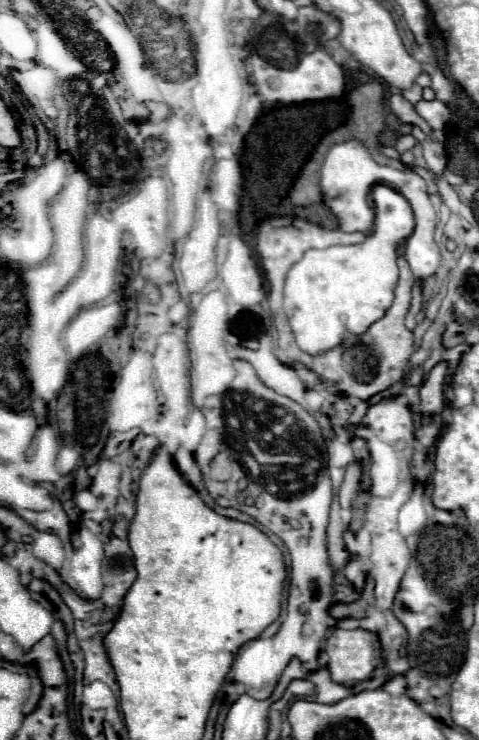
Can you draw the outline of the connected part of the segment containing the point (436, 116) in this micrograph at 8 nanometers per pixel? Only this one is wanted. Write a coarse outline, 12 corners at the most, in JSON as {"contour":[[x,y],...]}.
{"contour":[[420,100],[414,108],[432,128],[444,128],[450,118],[440,100]]}

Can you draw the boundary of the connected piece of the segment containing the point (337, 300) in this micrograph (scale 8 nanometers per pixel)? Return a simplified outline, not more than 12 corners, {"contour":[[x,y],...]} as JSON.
{"contour":[[374,188],[362,244],[308,250],[284,312],[308,354],[364,334],[394,302],[408,200]]}

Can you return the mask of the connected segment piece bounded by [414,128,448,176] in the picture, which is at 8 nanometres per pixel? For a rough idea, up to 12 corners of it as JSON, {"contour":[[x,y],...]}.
{"contour":[[422,130],[414,136],[424,148],[426,168],[434,176],[446,170],[444,144]]}

